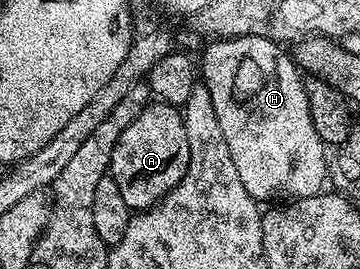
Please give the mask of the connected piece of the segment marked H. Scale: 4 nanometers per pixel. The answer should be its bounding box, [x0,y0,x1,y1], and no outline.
[201,35,329,201]

